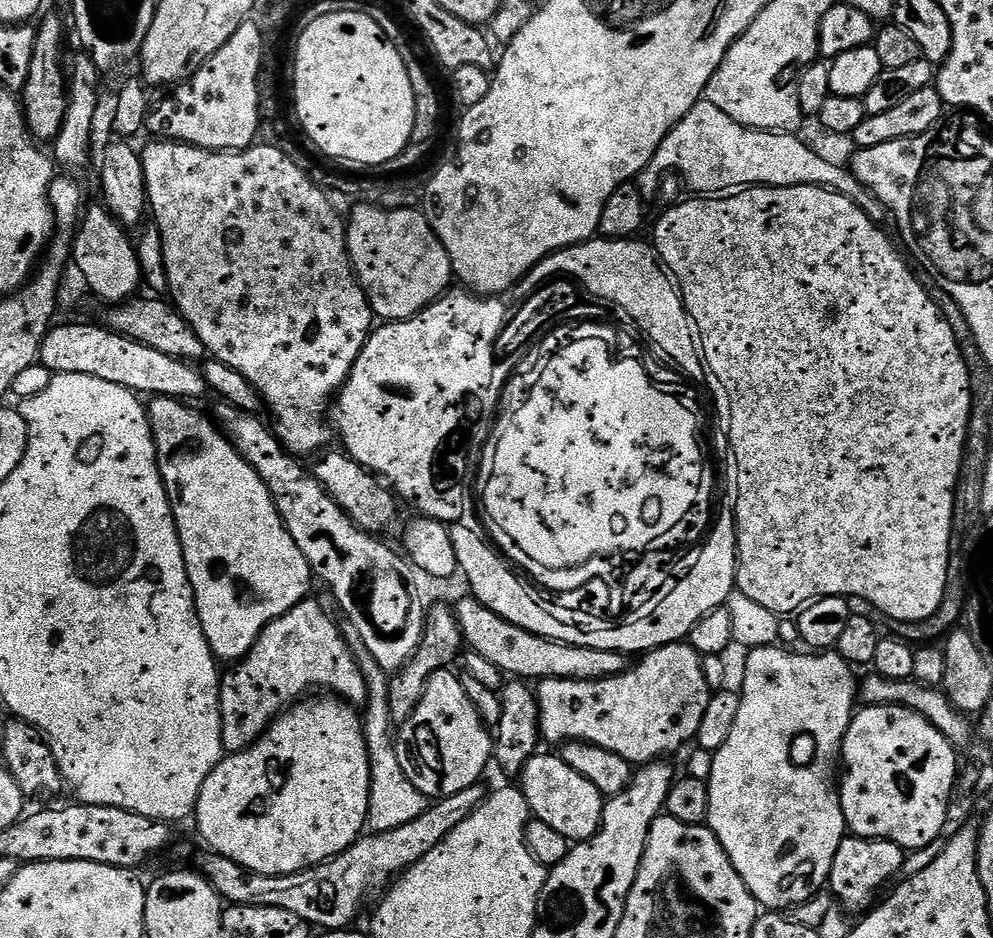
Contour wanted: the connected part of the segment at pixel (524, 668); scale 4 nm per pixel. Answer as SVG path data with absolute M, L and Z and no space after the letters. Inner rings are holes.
M467 598L455 605L457 622L463 632L463 643L471 651L482 654L494 666L498 666L509 677L525 682L542 680L605 680L627 672L630 660L625 653L614 650L594 650L590 646L564 644L560 640L551 640L545 636L535 636L522 626L508 624L498 614L491 612L482 602Z

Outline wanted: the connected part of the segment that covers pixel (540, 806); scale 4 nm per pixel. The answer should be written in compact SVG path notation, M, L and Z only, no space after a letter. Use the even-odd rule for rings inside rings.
M559 754L532 756L530 762L526 762L518 784L528 803L529 813L535 819L546 822L546 826L558 830L558 834L568 841L589 840L600 831L606 797L600 793L598 786L594 786L594 782L586 782L578 770L570 770Z

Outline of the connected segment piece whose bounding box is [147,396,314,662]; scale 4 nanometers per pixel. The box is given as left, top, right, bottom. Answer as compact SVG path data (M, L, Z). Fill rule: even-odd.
M157 396L147 405L148 421L152 427L152 437L156 443L156 461L160 467L160 477L164 480L164 488L168 492L168 501L172 507L172 517L180 535L180 545L186 562L186 574L190 578L190 586L194 590L196 613L200 619L202 630L206 634L206 642L210 642L217 661L235 662L242 659L252 649L254 642L260 637L262 630L271 620L277 620L278 617L289 612L295 604L300 603L309 595L308 583L314 580L314 573L311 566L306 562L302 550L298 550L294 538L290 538L290 534L284 525L284 519L280 517L280 512L276 509L276 503L266 486L266 482L256 473L254 466L250 466L250 462L228 441L227 436L220 431L219 427L209 417L208 421L196 408L199 407L183 400L174 400L170 396Z

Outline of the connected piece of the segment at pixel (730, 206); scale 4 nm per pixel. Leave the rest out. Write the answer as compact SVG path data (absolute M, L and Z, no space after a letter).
M796 184L792 188L774 188L771 186L753 186L743 189L739 194L724 194L719 198L692 198L673 206L669 212L660 216L656 224L656 240L654 247L661 264L670 273L675 285L680 289L684 298L684 308L688 311L688 318L696 339L702 349L702 359L705 369L710 371L712 380L723 378L724 388L732 395L732 440L734 442L734 456L740 463L738 477L740 482L740 542L736 545L736 587L746 598L754 598L766 610L777 614L784 612L799 613L800 609L809 602L818 600L822 596L842 596L853 598L857 596L868 604L873 604L884 616L889 616L892 622L913 624L919 620L930 618L938 606L942 606L942 598L946 590L948 557L952 538L952 515L955 508L956 483L959 481L960 467L963 465L964 446L967 442L968 423L971 418L971 378L967 364L963 361L962 350L954 338L954 332L938 306L931 301L930 296L922 285L918 284L912 273L909 261L900 257L901 249L888 241L884 232L879 232L881 225L877 221L869 220L859 211L850 198L830 188L821 188L819 184Z

